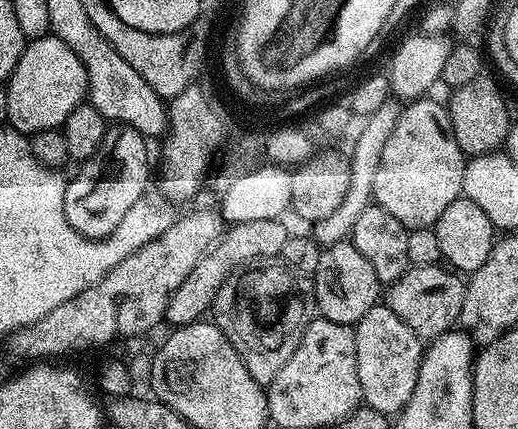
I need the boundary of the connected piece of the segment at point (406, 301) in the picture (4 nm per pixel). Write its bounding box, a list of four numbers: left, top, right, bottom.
[385,264,466,339]

